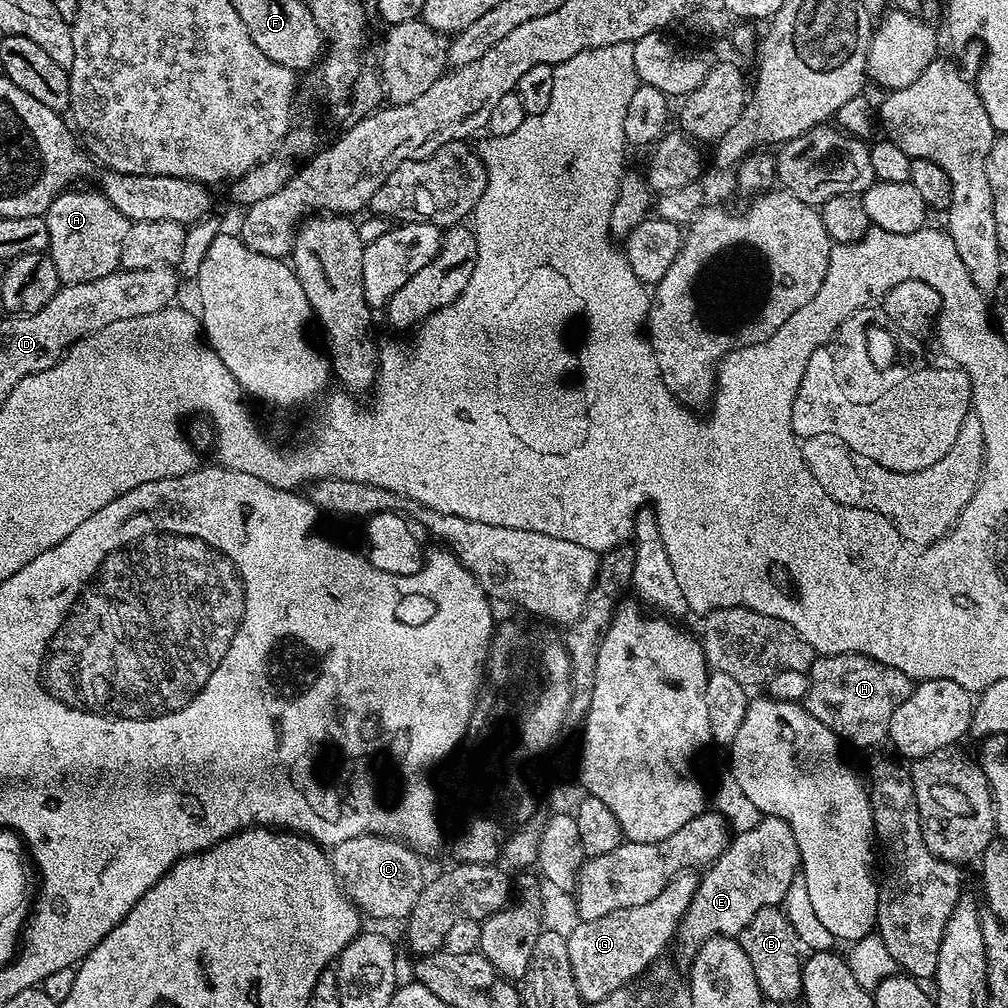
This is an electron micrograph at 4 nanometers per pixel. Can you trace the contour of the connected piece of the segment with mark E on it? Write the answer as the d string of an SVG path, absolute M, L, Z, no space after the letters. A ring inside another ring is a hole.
M764 816L752 830L739 833L705 872L708 873L699 879L692 905L682 921L683 931L688 931L696 942L714 935L736 938L763 908L783 905L790 884L800 872L798 842L794 842L785 820Z

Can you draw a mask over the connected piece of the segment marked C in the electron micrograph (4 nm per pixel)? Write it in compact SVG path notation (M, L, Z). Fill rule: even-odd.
M355 836L331 845L332 870L345 896L365 917L407 921L426 883L422 857L403 840L391 836Z

